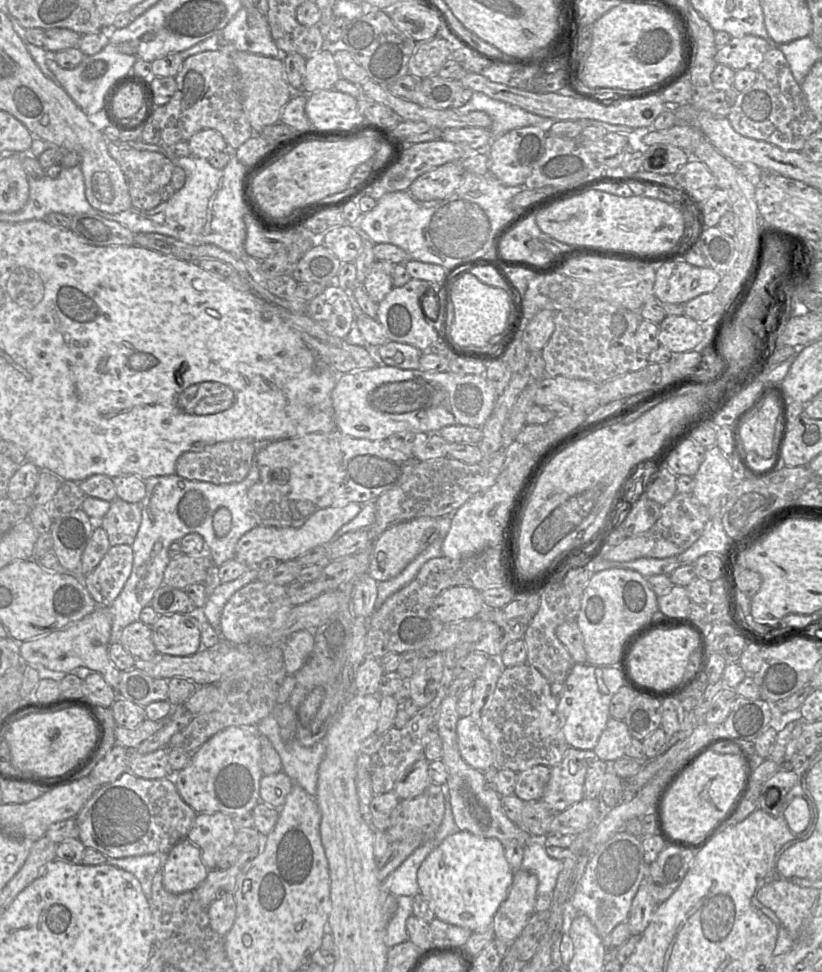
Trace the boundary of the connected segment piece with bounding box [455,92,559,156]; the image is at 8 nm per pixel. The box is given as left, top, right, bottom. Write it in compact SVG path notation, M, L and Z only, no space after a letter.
M473 92L471 99L463 106L455 109L459 115L465 115L472 111L484 111L492 119L489 128L490 141L483 147L470 151L468 154L487 154L489 145L510 130L525 126L541 126L548 134L549 127L556 121L530 113L518 106L490 98L482 92Z

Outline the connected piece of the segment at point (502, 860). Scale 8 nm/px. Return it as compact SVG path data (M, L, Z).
M457 831L447 836L423 861L417 872L419 893L439 920L473 932L491 929L493 917L513 881L504 847L496 838Z

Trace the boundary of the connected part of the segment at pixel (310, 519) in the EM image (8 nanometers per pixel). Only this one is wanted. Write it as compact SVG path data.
M350 502L346 505L318 508L306 518L301 528L292 526L278 528L274 526L257 525L237 542L234 559L248 567L258 567L268 558L275 558L281 563L295 560L306 551L323 544L328 544L334 539L334 534L346 523L355 518L362 509L362 505Z

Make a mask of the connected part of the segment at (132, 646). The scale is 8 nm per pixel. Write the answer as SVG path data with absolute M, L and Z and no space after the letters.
M140 620L123 629L119 642L135 659L149 660L157 653L150 626Z

